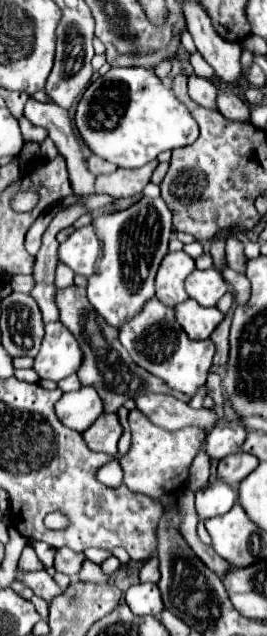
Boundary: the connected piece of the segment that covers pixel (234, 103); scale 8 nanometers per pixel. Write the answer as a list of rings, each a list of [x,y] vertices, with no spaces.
[[[219,92],[217,106],[225,118],[237,120],[237,122],[249,122],[249,106],[239,96],[231,92]]]

